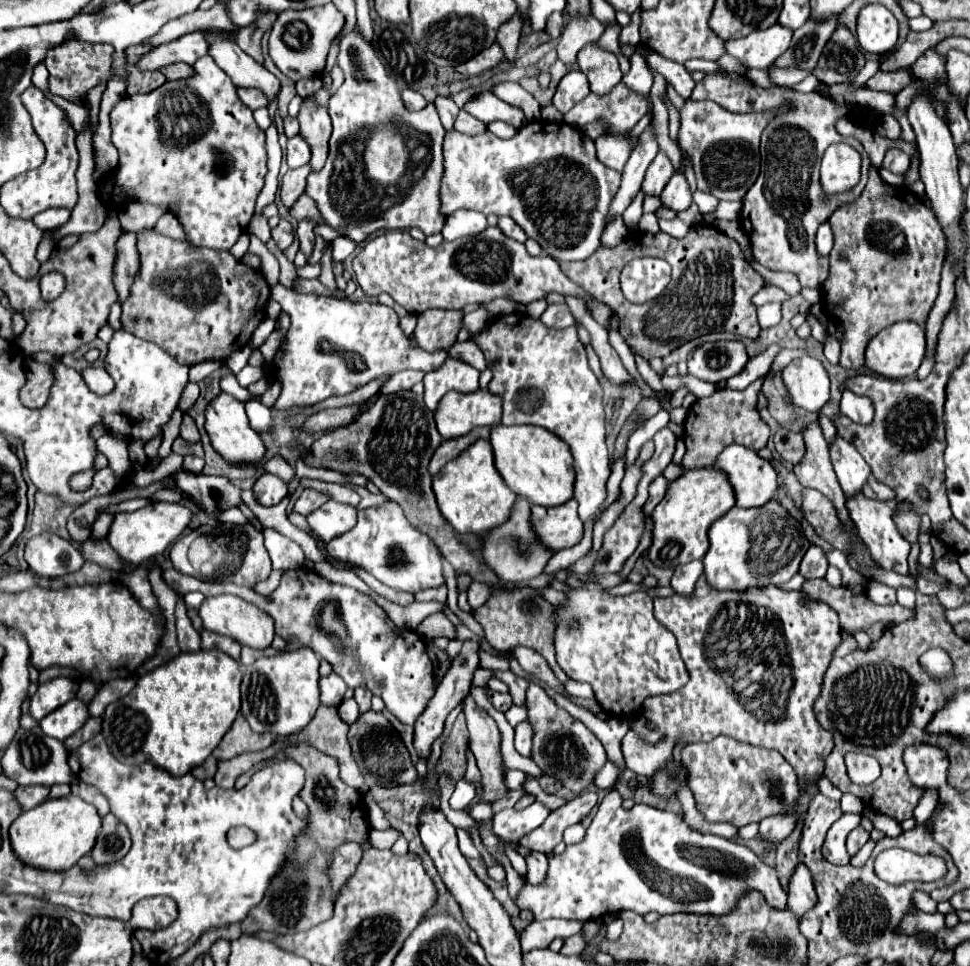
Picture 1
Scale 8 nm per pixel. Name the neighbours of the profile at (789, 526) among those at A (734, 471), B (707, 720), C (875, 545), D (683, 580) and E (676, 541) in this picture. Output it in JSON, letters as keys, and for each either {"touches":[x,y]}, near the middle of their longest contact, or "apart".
{"A":{"touches":[752,508]},"B":{"touches":[734,589]},"C":"apart","D":{"touches":[703,566]},"E":{"touches":[710,526]}}

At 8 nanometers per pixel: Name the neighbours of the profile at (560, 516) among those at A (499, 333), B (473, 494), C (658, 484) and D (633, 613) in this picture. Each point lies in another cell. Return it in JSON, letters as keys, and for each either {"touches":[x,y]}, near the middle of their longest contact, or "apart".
{"A":{"touches":[577,510]},"B":"apart","C":"apart","D":"apart"}

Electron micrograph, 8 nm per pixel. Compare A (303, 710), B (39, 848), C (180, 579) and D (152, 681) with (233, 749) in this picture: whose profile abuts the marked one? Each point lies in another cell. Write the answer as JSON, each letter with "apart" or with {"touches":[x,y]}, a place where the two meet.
{"A":{"touches":[252,728]},"B":"apart","C":"apart","D":{"touches":[224,734]}}

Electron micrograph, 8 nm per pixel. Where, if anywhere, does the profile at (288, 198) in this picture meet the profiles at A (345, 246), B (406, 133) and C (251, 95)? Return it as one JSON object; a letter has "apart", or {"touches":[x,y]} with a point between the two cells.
{"A":"apart","B":{"touches":[305,181]},"C":"apart"}

